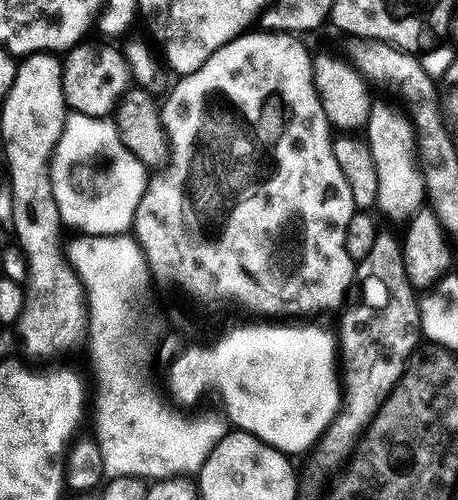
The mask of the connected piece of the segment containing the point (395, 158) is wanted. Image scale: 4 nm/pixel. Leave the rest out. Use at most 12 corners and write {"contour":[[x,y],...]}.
{"contour":[[370,107],[376,211],[408,222],[427,197],[409,118]]}

